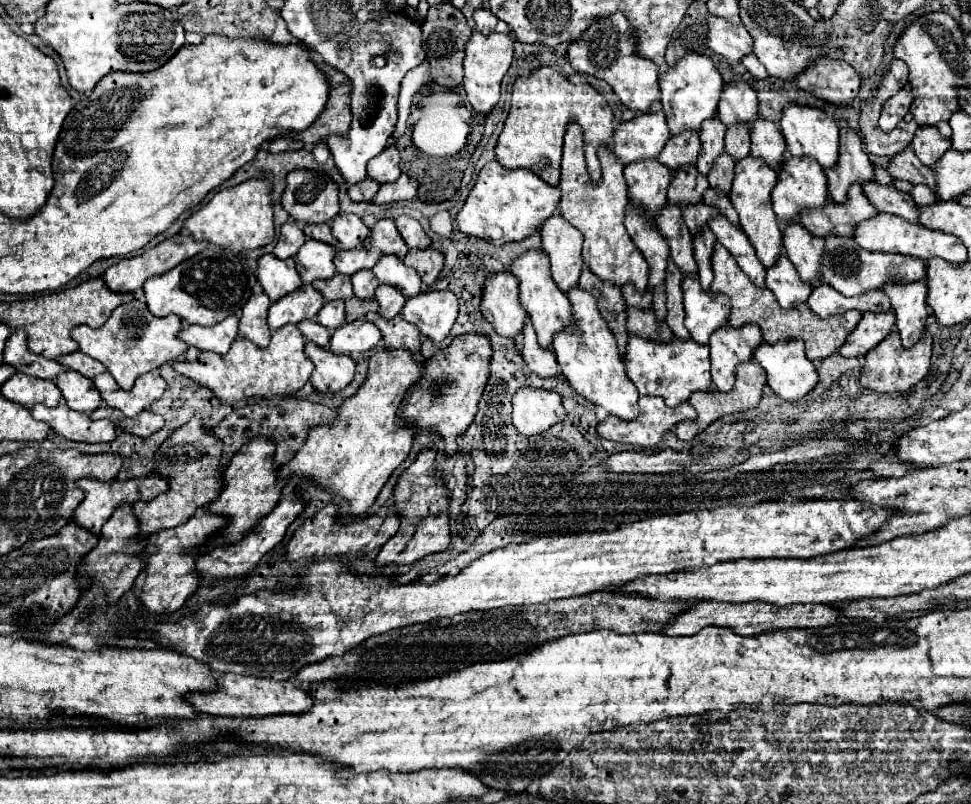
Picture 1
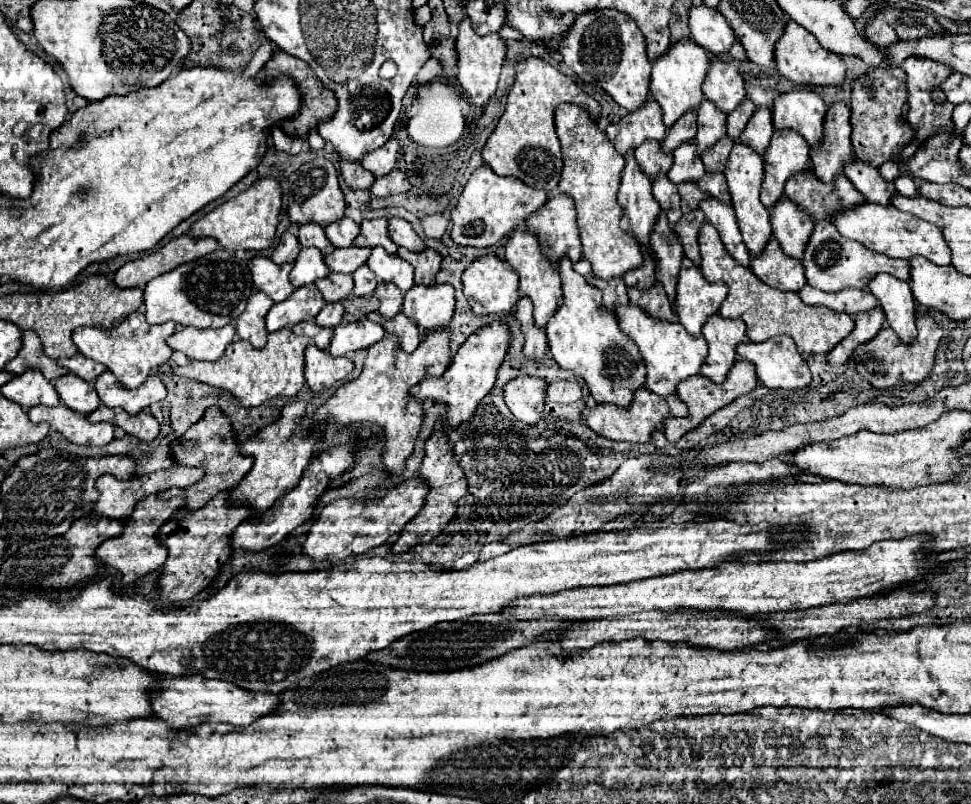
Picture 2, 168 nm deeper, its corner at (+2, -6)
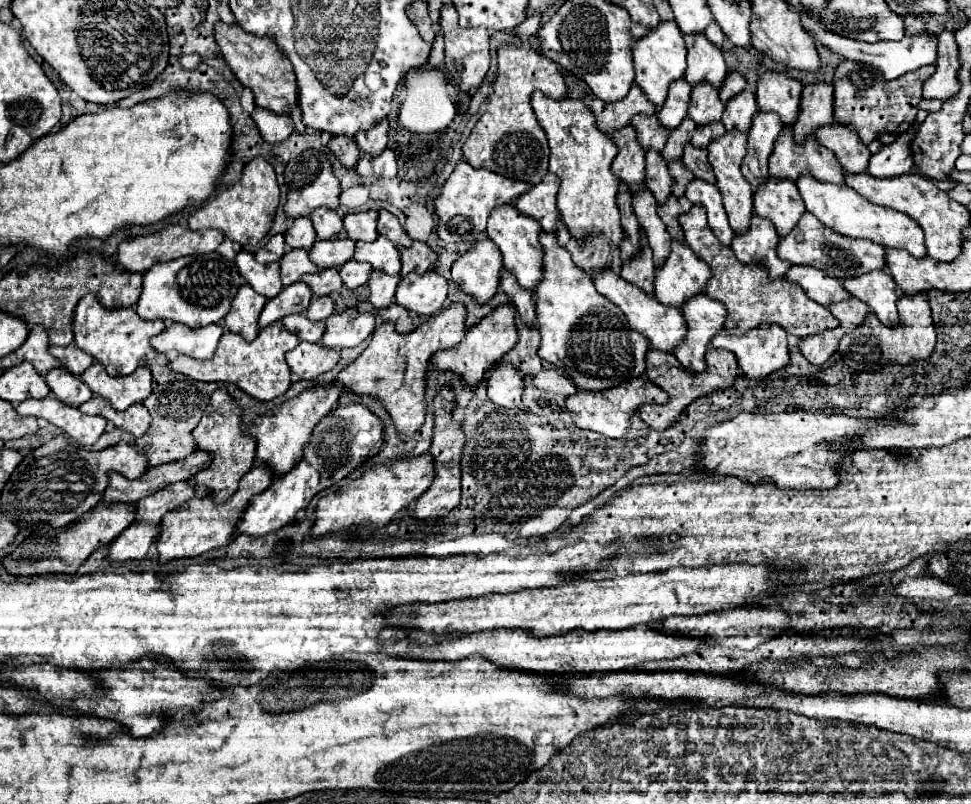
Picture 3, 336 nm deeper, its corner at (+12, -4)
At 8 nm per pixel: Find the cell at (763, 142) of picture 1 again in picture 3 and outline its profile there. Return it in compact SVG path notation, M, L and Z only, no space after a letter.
M746 89L740 95L736 95L736 99L726 103L722 123L724 123L726 131L748 133L748 129L752 127L752 117L756 113L758 113L758 107L756 107L754 93L750 89Z

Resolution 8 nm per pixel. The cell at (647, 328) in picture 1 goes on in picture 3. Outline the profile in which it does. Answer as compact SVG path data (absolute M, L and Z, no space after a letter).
M642 235L642 251L638 257L630 259L622 265L620 277L624 277L628 283L640 287L646 295L654 295L654 263L652 263L652 251Z

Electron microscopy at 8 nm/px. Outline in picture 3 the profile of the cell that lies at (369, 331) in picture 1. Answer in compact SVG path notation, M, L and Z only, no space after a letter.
M348 309L340 315L330 315L326 319L326 331L320 345L330 349L344 349L360 345L368 335L372 335L376 321L370 313L358 313L358 309Z

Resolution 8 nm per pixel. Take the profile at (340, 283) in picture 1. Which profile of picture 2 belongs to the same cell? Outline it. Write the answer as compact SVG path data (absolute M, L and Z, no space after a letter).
M330 273L328 277L314 281L314 285L320 289L322 297L328 303L336 303L336 301L342 301L344 297L348 297L352 293L352 275Z

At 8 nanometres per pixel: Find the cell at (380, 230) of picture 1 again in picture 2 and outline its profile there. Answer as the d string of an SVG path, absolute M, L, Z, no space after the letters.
M370 219L360 223L360 235L354 239L358 247L374 247L382 245L388 253L396 253L398 247L388 237L388 219Z

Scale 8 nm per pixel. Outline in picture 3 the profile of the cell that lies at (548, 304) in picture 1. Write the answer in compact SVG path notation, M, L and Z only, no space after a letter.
M514 205L498 207L488 219L488 237L498 245L504 257L506 271L510 271L520 283L520 287L524 287L526 291L534 291L544 277L544 249L540 245L540 233L540 223L528 219L526 215L520 215Z

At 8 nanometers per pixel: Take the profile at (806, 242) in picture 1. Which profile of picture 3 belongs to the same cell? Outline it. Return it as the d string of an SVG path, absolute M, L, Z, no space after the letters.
M770 177L768 183L754 193L754 213L762 219L772 221L780 237L788 235L794 229L804 211L806 209L798 187L786 179L780 179L780 183L776 183L776 179Z

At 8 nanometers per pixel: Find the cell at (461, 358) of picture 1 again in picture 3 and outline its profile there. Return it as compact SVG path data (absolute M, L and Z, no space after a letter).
M500 305L496 307L492 313L488 313L480 323L472 325L468 331L466 331L466 337L452 349L448 351L438 351L434 357L432 357L432 367L440 373L456 373L462 381L464 381L464 387L466 389L476 389L488 369L492 369L500 359L502 355L506 355L518 341L518 335L516 335L516 327L514 327L514 309L510 305Z

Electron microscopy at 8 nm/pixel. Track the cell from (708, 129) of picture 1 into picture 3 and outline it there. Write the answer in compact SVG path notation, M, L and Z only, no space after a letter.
M694 87L692 89L692 99L688 107L688 117L698 125L714 123L720 121L724 113L724 105L720 103L716 87Z

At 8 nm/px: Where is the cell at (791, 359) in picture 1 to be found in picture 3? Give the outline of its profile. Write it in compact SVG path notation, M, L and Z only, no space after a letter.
M780 325L758 327L744 337L720 333L712 347L732 351L748 379L764 379L790 363L786 331Z

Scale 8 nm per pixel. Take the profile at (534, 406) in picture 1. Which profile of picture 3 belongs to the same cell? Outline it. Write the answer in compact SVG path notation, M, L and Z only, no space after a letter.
M500 363L492 367L492 373L488 377L488 397L492 403L506 409L518 409L522 405L522 393L524 377L520 369L510 363Z

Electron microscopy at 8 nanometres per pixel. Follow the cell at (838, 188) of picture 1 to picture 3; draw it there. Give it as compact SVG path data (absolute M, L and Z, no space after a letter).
M826 83L804 87L804 99L800 109L800 119L792 127L794 141L804 145L808 135L814 135L820 127L830 127L834 123L834 87Z

